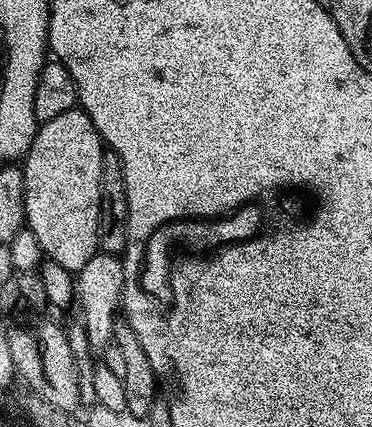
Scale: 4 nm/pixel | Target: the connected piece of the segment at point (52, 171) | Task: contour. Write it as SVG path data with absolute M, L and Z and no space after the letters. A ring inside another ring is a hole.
M75 106L57 118L39 123L38 132L21 165L24 174L24 210L26 228L34 235L43 257L58 263L64 270L77 274L100 249L98 247L98 225L102 218L102 158L104 145L102 136L92 126L92 118Z

